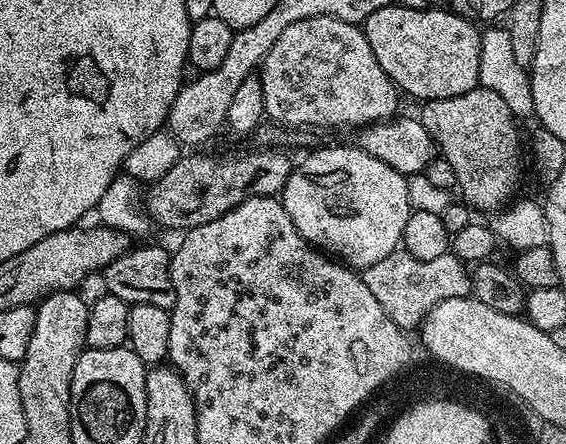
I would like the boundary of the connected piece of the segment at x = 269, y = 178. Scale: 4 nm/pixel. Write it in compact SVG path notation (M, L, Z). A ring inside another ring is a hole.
M261 149L242 157L189 157L183 155L160 179L148 186L143 209L165 229L188 231L219 219L252 197L277 197L287 183L295 161L281 149ZM157 220L157 221L156 221Z

